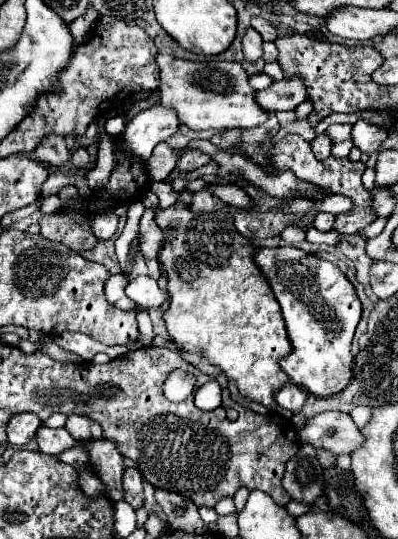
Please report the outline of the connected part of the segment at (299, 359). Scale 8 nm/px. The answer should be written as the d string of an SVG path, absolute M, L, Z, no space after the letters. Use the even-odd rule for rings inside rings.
M295 246L259 248L255 260L281 304L291 352L279 362L293 384L313 396L339 394L353 376L351 340L361 320L361 300L353 284L333 264Z

